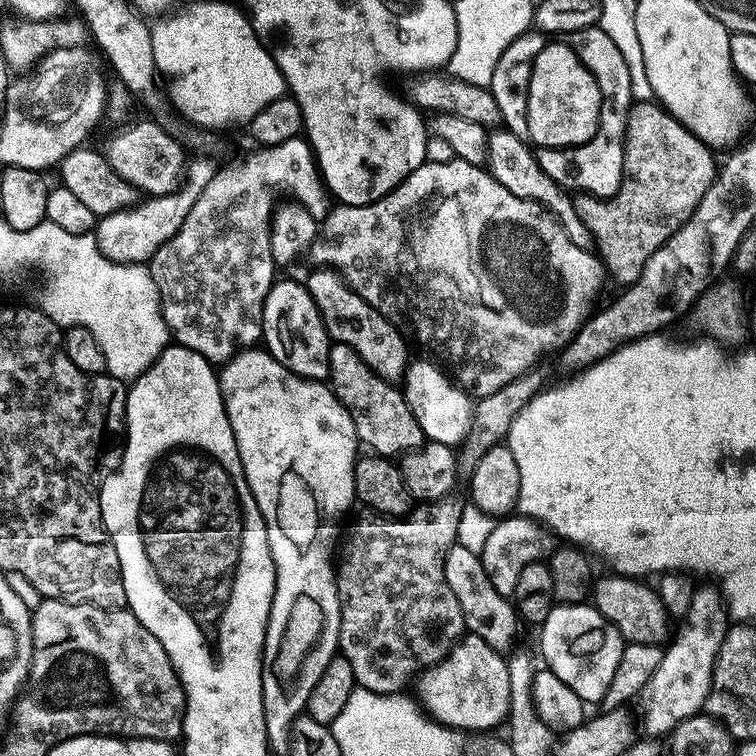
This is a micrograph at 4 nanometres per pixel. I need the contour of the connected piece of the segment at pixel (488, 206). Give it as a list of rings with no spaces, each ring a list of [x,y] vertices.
[[[457,159],[441,164],[426,162],[418,166],[418,170],[410,173],[393,192],[372,204],[340,204],[333,207],[322,221],[322,227],[312,243],[310,256],[317,260],[317,265],[336,269],[358,295],[366,298],[366,302],[370,302],[370,306],[378,310],[378,314],[382,314],[390,323],[407,333],[413,341],[416,339],[418,343],[433,348],[441,356],[441,361],[449,360],[456,367],[455,375],[459,383],[477,397],[489,396],[494,394],[494,390],[502,390],[506,382],[514,382],[514,378],[541,363],[547,357],[544,356],[547,352],[552,352],[555,348],[563,349],[589,318],[594,308],[592,303],[600,292],[602,278],[606,274],[597,253],[588,248],[574,246],[574,242],[566,238],[566,232],[548,209],[533,200],[518,198],[518,194],[510,194],[510,190],[506,190],[502,182],[498,182],[488,173],[487,167]]]

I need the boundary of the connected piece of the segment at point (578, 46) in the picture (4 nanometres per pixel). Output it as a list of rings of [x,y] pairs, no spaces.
[[[599,26],[567,33],[566,43],[576,51],[594,76],[601,91],[600,125],[592,140],[570,148],[541,148],[535,153],[538,166],[561,188],[572,194],[587,194],[593,198],[611,198],[624,181],[624,139],[628,130],[628,115],[634,103],[631,94],[629,67],[613,39]]]

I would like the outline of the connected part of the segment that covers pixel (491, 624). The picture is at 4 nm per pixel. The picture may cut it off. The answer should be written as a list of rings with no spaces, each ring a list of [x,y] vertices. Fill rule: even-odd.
[[[455,543],[446,554],[444,569],[446,582],[450,582],[450,590],[454,590],[454,598],[458,598],[458,606],[462,606],[465,629],[490,646],[501,650],[511,649],[512,639],[516,636],[517,608],[509,597],[498,594],[498,590],[494,590],[490,578],[486,578],[486,570],[482,566],[479,555]]]

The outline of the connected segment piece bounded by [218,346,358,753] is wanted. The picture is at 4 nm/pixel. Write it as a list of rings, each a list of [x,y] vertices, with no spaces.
[[[253,346],[238,352],[227,364],[219,369],[220,389],[226,406],[226,418],[230,418],[230,426],[234,430],[234,438],[238,446],[238,458],[242,458],[242,470],[246,474],[246,482],[250,486],[250,494],[254,494],[254,502],[258,502],[258,510],[266,522],[270,554],[274,558],[276,567],[276,593],[270,606],[270,618],[266,626],[264,639],[264,665],[262,666],[262,702],[264,703],[264,717],[266,718],[266,738],[269,749],[273,753],[283,753],[288,746],[288,739],[292,733],[292,724],[296,717],[301,715],[308,707],[310,690],[318,686],[322,674],[326,674],[326,666],[338,655],[340,646],[340,603],[336,589],[336,568],[334,567],[334,553],[338,548],[338,537],[341,535],[340,519],[348,512],[348,507],[356,500],[356,487],[354,486],[354,466],[358,459],[358,441],[354,422],[350,414],[342,406],[335,392],[327,383],[319,380],[306,380],[303,376],[294,374],[282,362],[278,362],[266,350]]]

